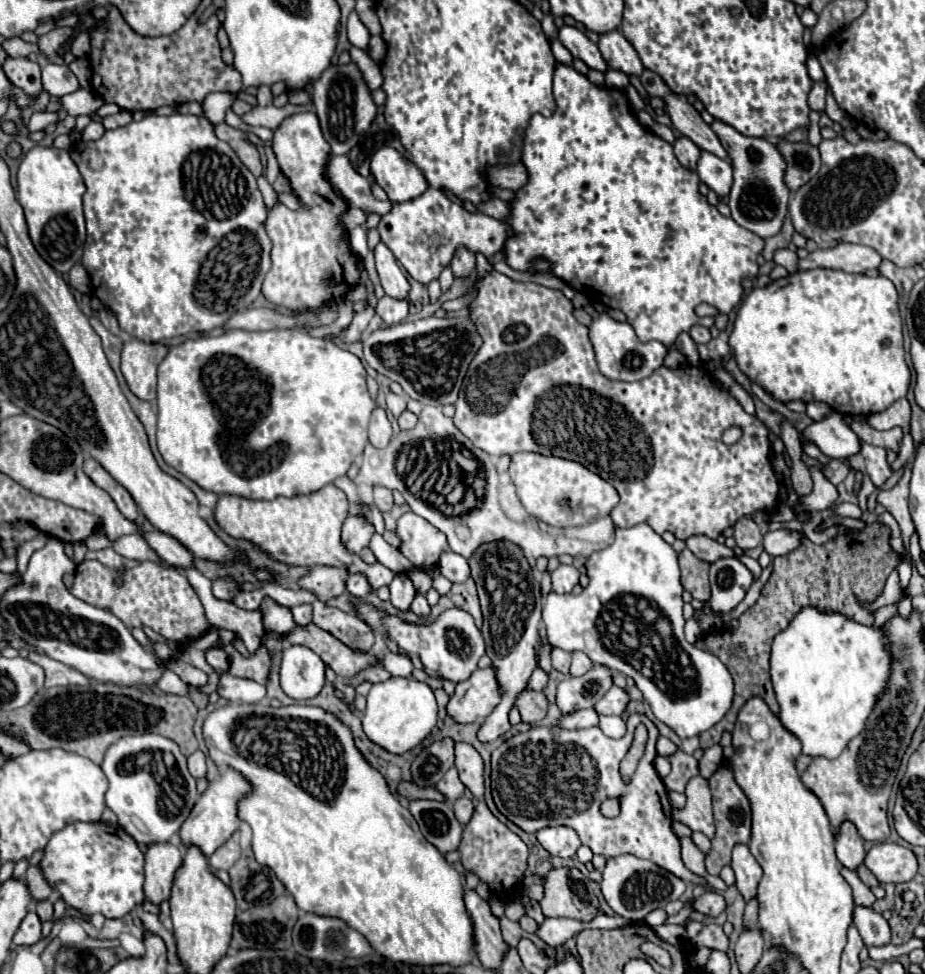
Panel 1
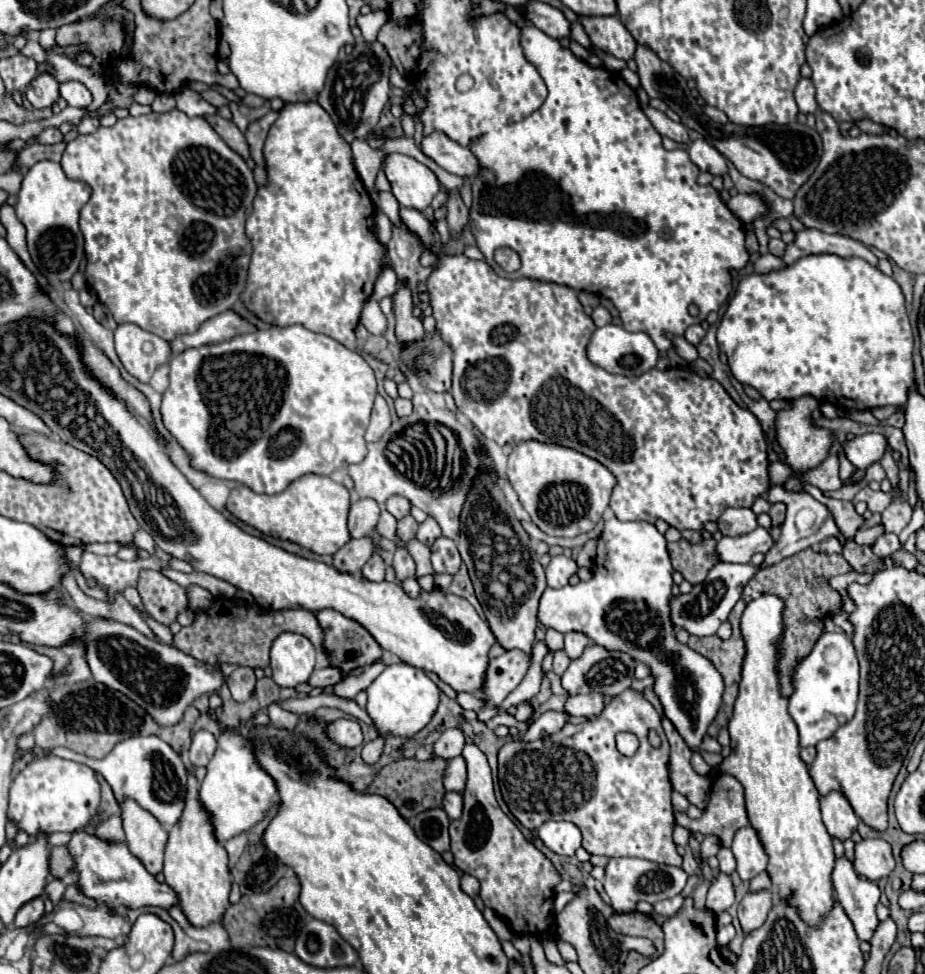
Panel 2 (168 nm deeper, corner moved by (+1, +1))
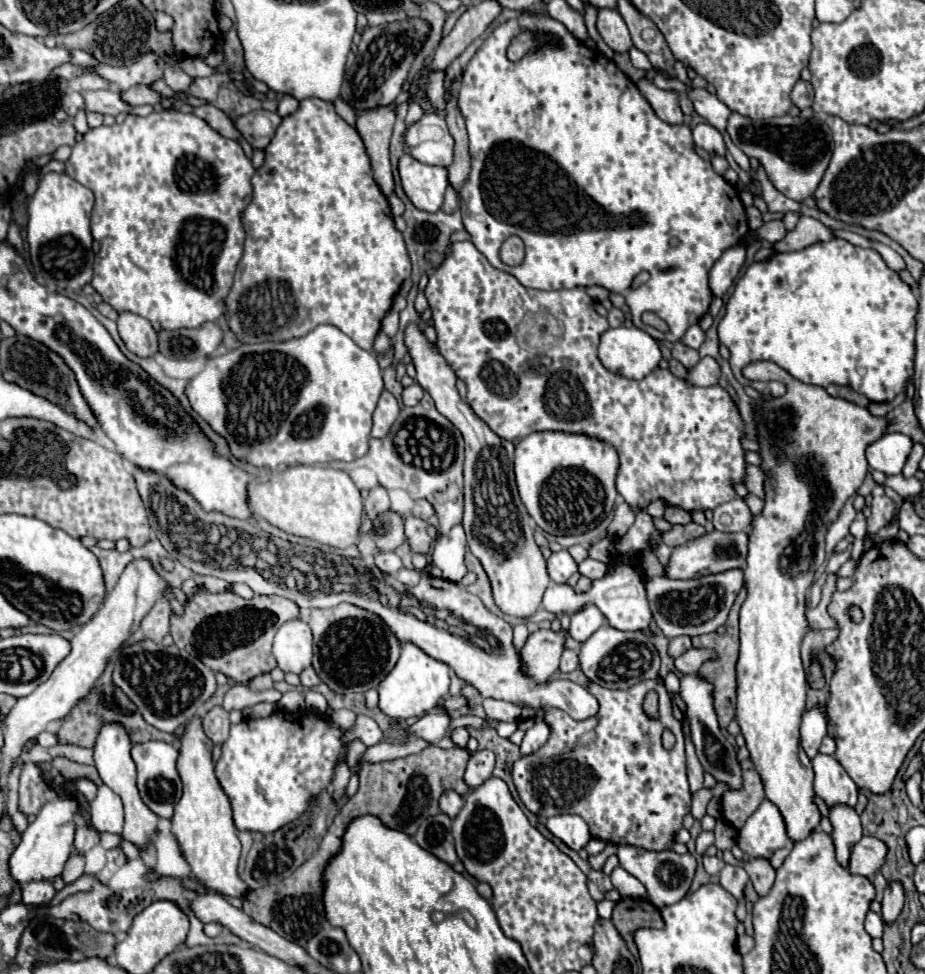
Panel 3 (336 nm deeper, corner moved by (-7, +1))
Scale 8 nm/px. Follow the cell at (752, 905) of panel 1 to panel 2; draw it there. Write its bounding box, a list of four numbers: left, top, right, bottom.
[750,870,772,890]

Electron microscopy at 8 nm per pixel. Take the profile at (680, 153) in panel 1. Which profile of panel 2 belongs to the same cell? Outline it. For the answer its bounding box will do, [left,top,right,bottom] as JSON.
[644,106,690,142]

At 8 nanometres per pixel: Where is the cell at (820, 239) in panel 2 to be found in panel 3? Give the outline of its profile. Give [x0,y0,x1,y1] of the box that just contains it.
[774,216,836,252]

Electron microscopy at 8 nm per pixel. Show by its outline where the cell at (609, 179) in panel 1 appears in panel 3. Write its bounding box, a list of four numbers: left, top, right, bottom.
[458,14,748,342]

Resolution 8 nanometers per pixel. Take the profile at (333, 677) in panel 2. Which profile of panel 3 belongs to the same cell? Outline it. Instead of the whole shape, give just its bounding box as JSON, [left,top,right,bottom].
[300,668,322,688]

